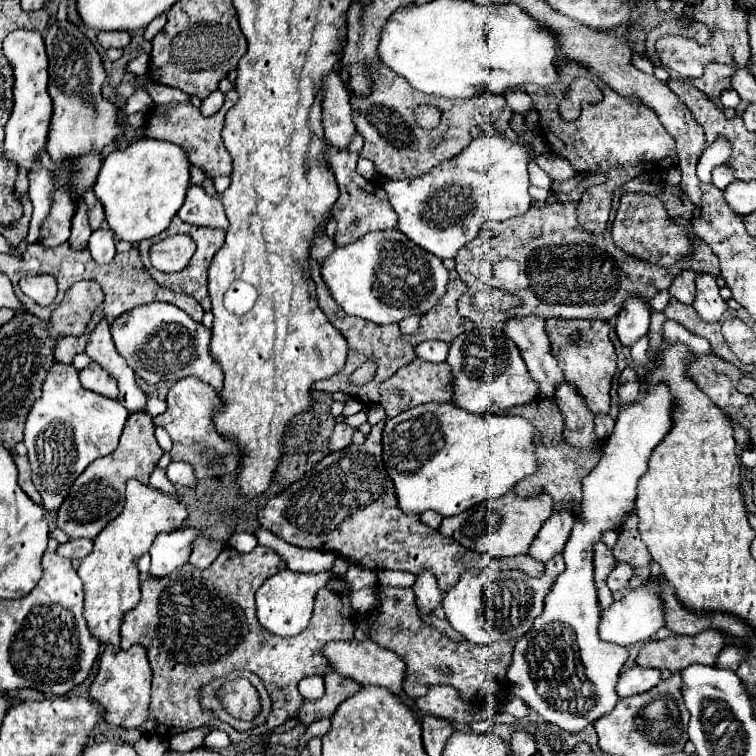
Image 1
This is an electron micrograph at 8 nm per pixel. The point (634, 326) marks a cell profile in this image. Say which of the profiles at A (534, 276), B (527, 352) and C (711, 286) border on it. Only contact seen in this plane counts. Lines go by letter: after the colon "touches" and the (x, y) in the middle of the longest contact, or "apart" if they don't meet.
A: touches (631, 297)
B: apart
C: apart

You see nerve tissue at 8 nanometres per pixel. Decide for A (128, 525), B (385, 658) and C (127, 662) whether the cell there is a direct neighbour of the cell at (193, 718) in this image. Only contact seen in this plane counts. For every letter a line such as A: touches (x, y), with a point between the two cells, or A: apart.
A: touches (124, 616)
B: touches (326, 644)
C: touches (151, 674)

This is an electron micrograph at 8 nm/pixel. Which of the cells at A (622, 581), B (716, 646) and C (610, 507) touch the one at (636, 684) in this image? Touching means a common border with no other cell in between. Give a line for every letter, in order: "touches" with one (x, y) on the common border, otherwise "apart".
A: apart
B: touches (647, 666)
C: touches (617, 683)

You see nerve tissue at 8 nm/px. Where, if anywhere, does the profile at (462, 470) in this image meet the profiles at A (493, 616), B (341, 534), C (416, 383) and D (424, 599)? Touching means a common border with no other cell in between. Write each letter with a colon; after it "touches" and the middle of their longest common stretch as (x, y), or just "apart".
A: apart
B: touches (390, 478)
C: touches (418, 405)
D: apart

